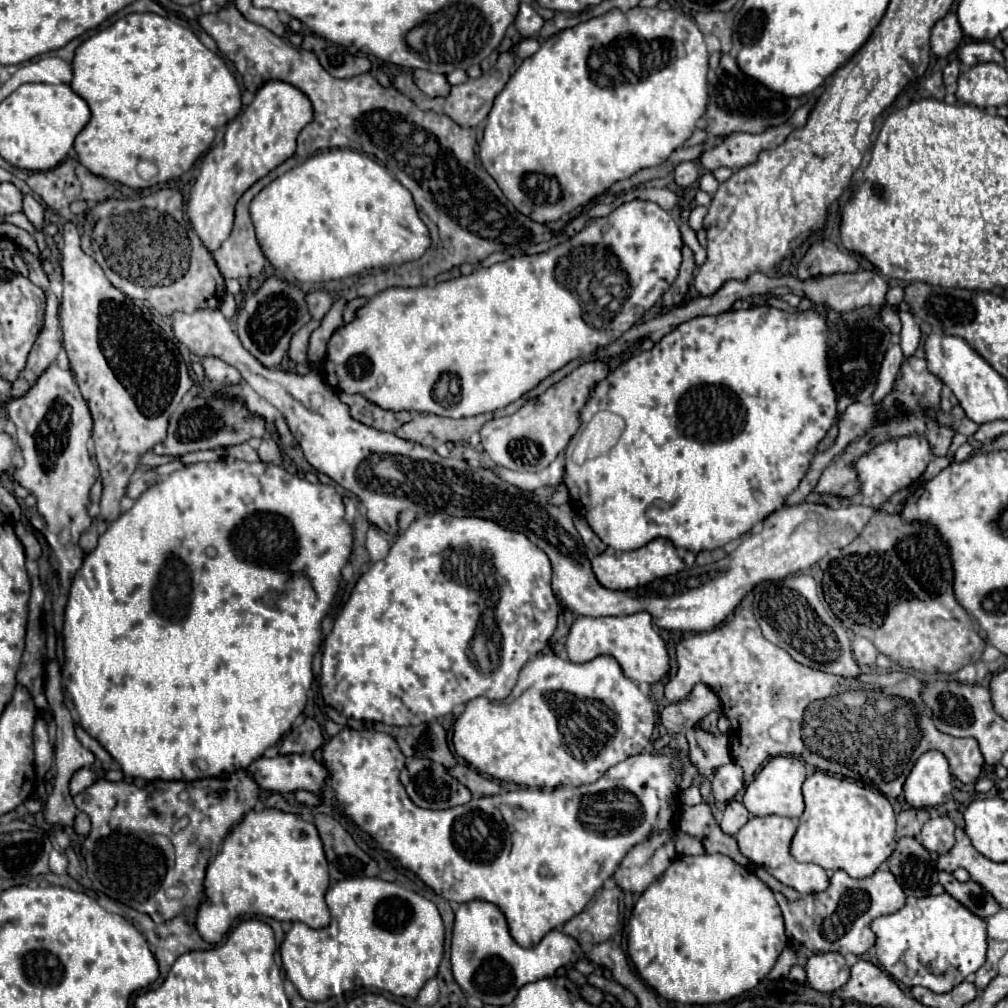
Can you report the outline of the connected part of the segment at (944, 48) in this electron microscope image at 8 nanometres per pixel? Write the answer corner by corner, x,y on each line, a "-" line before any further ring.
947,13
933,27
931,51
937,57
951,57
957,51
957,47
961,45
961,41
963,41
963,31
959,27
957,15
955,13

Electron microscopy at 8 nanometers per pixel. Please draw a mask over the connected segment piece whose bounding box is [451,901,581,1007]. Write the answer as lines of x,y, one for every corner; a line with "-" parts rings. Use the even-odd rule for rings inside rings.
469,901
459,905
455,913
453,941
451,941
453,975
463,991
467,991
473,997
479,997
483,1003
499,1007
509,1005
525,983
555,975
559,967
575,963
579,955
581,955
579,943
557,929
549,931
541,939
541,943
531,949
517,945
509,933
505,915
493,903
-
471,949
473,955
469,955

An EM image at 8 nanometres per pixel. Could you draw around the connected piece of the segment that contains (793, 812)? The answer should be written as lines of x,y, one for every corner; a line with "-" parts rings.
773,757
755,777
755,781
747,787
743,795
743,805
755,817
781,815
797,819
803,813
803,795
801,787
805,781
805,763
799,757

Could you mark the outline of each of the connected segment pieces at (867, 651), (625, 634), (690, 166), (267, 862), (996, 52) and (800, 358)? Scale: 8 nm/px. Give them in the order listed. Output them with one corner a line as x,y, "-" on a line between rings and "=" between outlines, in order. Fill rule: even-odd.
855,637
853,639
853,657
861,667
873,667
877,659
877,649
869,639
=
645,611
623,617
579,617
567,635
565,649
573,663
589,663
601,655
615,657
625,677
633,679
635,683
653,685
667,677
671,669
671,659
665,641
655,631
651,615
=
679,163
673,171
673,177
675,177
675,183
679,187
689,187
693,185
697,179
699,179
699,169
695,163
=
261,809
245,813
243,821
233,825
233,829
227,833
221,851
215,855
213,861
209,861
203,887
205,897
199,903
195,927
199,935
209,943
221,941
221,937
229,931
231,923
239,915
267,915
277,921
301,921
313,929
327,927
331,921
329,909
325,905
325,891
329,887
329,867
321,837
311,821
305,821
295,813
285,813
279,809
=
985,41
983,43
967,43
965,47
961,47
959,59
967,67
987,63
987,61
995,61
999,65
1005,65
1005,57
1003,57
1001,49
997,49
993,43
985,43
=
757,305
749,309
729,309
721,315
705,315
695,317
691,321
685,321
673,329
673,333
667,333
659,343
655,343
653,349
641,351
639,355
633,355
625,363
621,363
615,371
611,371
603,381
599,381
593,389
593,395
581,409
581,425
589,423
589,417
601,409
609,409
625,419
625,431
619,439
619,443
601,457
587,459
583,465
573,467
571,461
567,461
565,469
565,485
569,489
569,503
577,511
577,515
585,517
589,527
605,541
605,545
613,547
615,551
633,551
649,541
663,537
671,541
675,547
683,547
693,553
701,551
713,551
723,545
727,545
733,539
743,537
763,521
767,515
783,507
785,499
797,489
805,473
809,471
809,465
817,453
817,443
825,437
825,433
833,427
833,421
837,419
837,391
833,389
833,381
829,381
829,347
831,347
831,329
823,313
817,309
807,311
795,311
785,313
777,307
-
709,443
721,443
723,449
703,449

